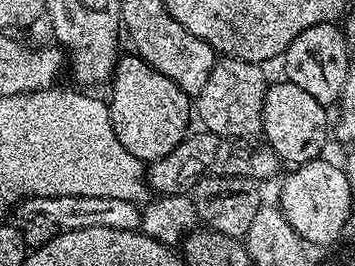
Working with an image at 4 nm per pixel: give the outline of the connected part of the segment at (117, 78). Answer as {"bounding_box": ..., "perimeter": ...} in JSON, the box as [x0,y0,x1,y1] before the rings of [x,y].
{"bounding_box":[109,52,192,164],"perimeter":[[[127,52],[119,57],[109,86],[112,128],[120,144],[124,144],[124,148],[128,148],[128,152],[142,163],[149,164],[157,158],[168,156],[168,152],[172,152],[172,148],[187,137],[186,125],[190,118],[192,122],[191,95],[172,84],[168,76],[156,72],[156,68],[149,66],[139,54]]]}

